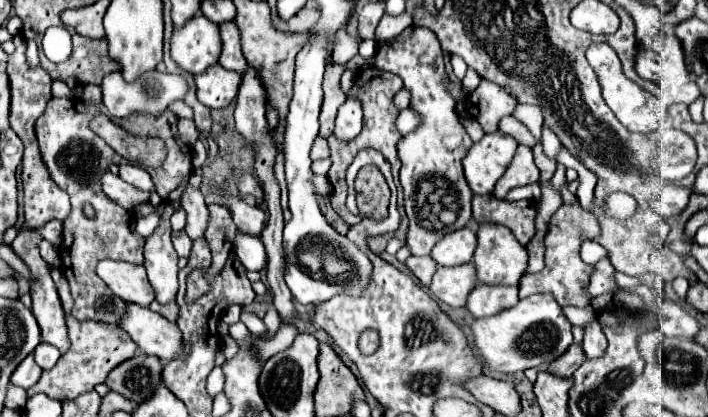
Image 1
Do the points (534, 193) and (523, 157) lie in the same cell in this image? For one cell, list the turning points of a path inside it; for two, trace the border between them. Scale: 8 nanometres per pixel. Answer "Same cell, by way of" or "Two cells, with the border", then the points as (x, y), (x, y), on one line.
Two cells, with the border (505, 200), (510, 191), (540, 181)

